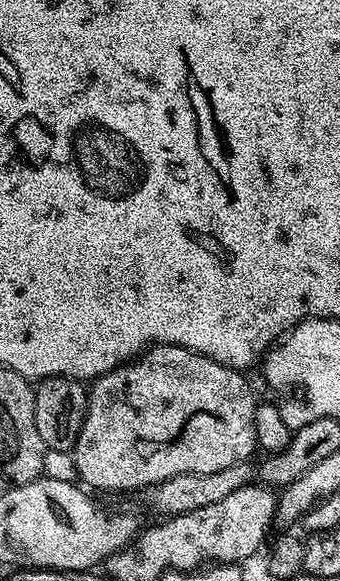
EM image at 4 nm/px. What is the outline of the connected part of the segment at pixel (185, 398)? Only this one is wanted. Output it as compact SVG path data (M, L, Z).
M154 344L137 358L93 379L84 424L72 451L77 477L91 491L145 491L174 476L220 472L229 465L247 461L258 446L258 437L254 423L256 397L246 377L243 371L228 368L183 346Z

